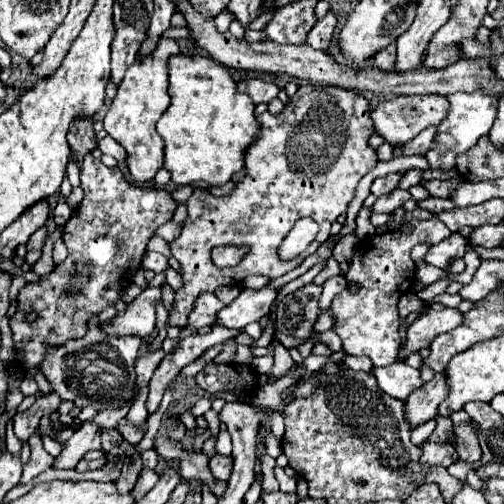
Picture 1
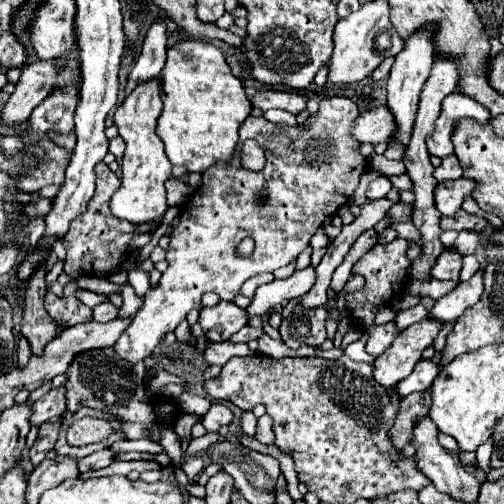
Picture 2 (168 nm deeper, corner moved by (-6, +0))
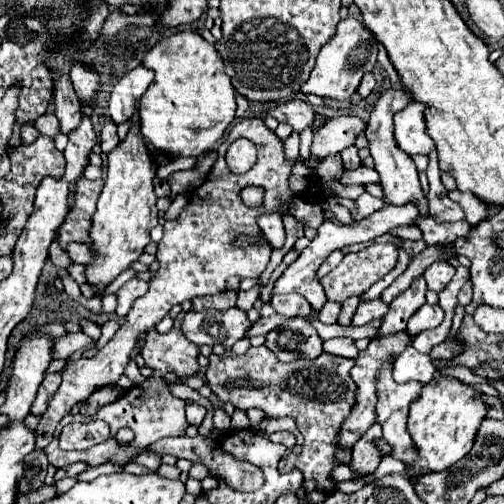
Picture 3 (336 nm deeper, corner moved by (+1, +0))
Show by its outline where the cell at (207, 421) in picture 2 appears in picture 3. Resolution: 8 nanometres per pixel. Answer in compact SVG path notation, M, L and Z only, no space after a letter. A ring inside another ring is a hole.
M197 403L187 405L187 421L189 421L191 425L201 425L201 421L205 419L205 415L207 415L207 409L205 409L205 407L201 407L201 405L197 405Z

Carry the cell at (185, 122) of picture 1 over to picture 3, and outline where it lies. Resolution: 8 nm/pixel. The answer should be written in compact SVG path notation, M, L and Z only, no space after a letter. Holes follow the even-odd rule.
M181 31L171 37L163 37L143 59L143 65L155 71L155 79L141 97L141 133L153 143L159 153L169 157L201 157L207 155L215 143L225 135L227 127L235 121L235 89L223 69L223 59L211 43L199 33Z

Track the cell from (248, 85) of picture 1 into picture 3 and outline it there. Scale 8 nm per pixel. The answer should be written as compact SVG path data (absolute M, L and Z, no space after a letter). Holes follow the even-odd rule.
M299 99L279 103L279 105L271 107L267 113L273 115L277 121L289 123L297 133L301 133L305 127L311 127L315 121L315 115L317 115L309 103L299 101Z

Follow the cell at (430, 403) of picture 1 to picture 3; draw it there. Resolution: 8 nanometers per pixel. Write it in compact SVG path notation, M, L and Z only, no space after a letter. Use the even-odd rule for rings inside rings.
M375 423L353 447L353 461L351 461L351 467L355 471L359 471L361 477L365 475L371 475L379 461L381 461L381 451L377 449L375 441L383 437L383 431L381 431L381 425Z

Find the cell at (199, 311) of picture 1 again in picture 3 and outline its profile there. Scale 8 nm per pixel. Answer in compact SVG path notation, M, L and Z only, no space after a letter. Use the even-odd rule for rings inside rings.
M231 307L227 311L189 311L183 319L183 333L195 345L223 345L229 349L237 339L245 337L251 321L245 311Z

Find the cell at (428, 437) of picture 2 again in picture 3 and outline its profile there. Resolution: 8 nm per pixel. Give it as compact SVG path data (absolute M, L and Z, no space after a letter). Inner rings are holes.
M383 365L379 373L379 401L377 401L377 423L383 427L383 439L391 445L391 455L407 465L417 461L417 449L409 437L407 417L409 405L417 399L421 383L399 385L391 377L391 365Z

